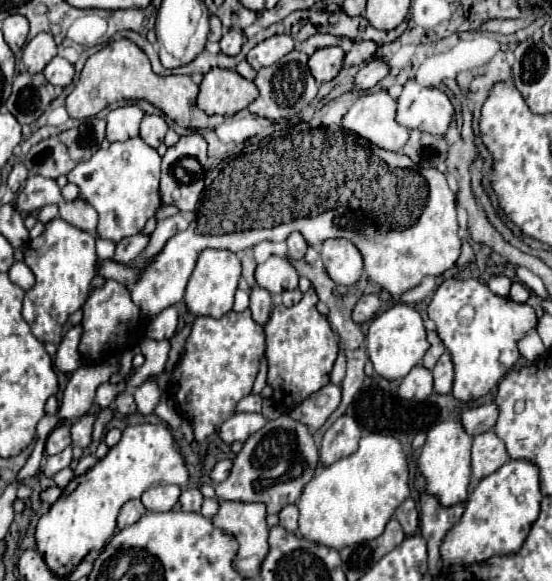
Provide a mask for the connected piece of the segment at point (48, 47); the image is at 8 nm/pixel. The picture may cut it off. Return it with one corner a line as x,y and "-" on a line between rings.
41,32
33,40
29,40
27,46
23,48
23,64
25,64
25,68
27,68
29,74
37,74
57,54
59,54
59,48
57,48
53,36
47,34
47,32

